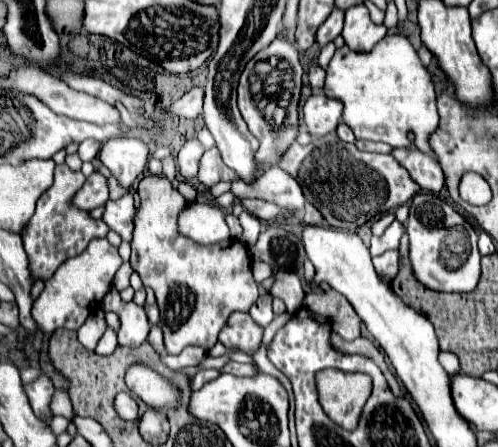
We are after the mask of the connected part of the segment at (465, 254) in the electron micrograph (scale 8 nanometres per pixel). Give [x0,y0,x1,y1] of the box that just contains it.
[407,194,481,292]

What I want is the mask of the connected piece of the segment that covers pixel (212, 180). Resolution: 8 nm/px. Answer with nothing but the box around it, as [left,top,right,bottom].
[197,148,239,186]

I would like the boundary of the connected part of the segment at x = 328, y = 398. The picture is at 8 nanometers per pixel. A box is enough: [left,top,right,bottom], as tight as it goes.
[315,368,371,430]

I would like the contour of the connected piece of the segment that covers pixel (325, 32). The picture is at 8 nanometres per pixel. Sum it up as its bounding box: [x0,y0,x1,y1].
[315,10,343,48]

